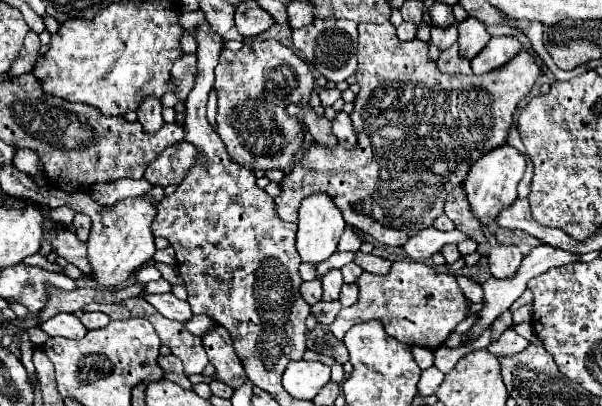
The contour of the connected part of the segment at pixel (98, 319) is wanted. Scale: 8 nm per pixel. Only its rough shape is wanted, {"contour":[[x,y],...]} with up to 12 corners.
{"contour":[[84,313],[80,321],[86,329],[100,329],[110,323],[104,313]]}

